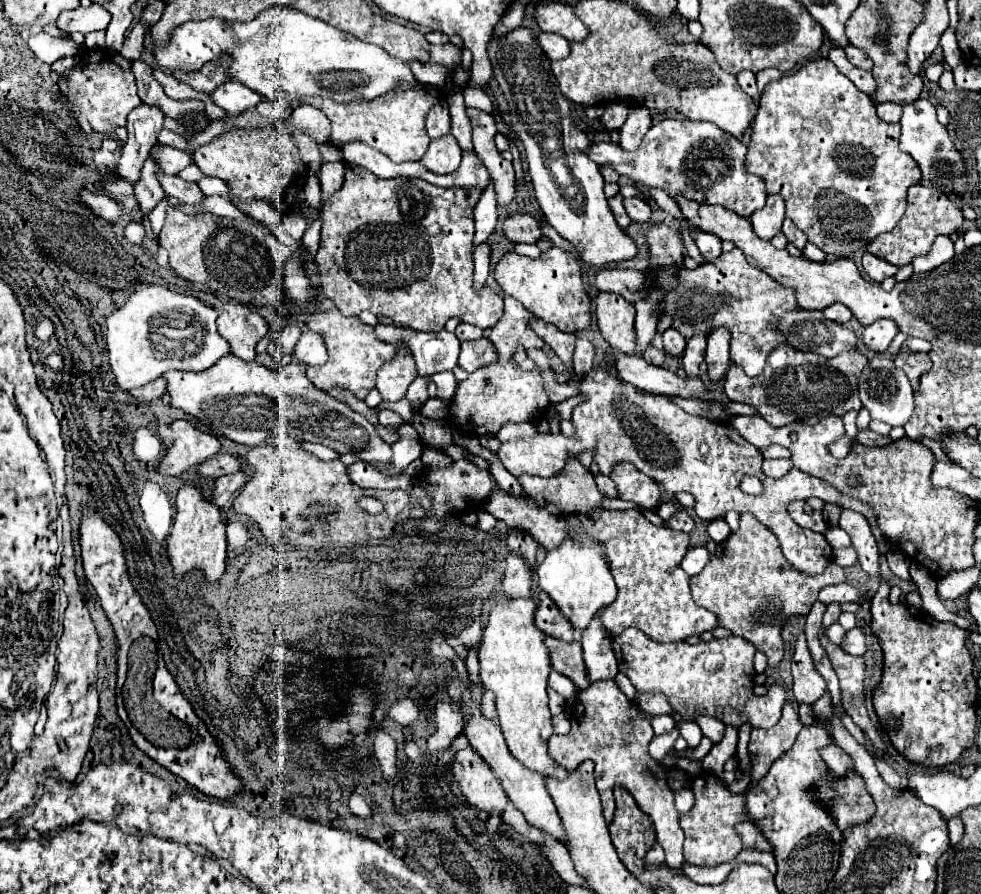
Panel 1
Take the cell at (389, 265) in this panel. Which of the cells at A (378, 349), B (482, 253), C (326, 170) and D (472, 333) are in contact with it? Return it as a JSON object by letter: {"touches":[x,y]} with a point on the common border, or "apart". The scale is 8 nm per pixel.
{"A":{"touches":[335,305]},"B":{"touches":[473,272]},"C":{"touches":[340,186]},"D":{"touches":[472,323]}}

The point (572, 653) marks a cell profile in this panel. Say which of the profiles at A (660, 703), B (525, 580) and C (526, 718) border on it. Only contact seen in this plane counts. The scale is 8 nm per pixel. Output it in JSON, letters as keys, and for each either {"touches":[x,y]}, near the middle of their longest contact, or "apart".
{"A":"apart","B":"apart","C":{"touches":[548,653]}}

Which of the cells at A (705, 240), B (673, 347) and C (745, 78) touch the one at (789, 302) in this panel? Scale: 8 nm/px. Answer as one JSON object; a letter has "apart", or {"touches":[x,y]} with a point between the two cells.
{"A":{"touches":[714,258]},"B":{"touches":[679,332]},"C":"apart"}

